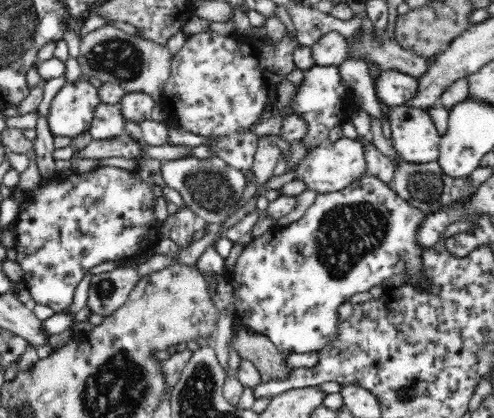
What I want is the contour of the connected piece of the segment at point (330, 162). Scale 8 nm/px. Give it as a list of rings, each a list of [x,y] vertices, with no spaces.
[[[341,138],[337,142],[328,142],[323,146],[311,149],[308,154],[297,164],[295,177],[307,186],[306,190],[315,191],[317,194],[340,192],[348,188],[367,173],[364,156],[364,145],[359,140]]]

